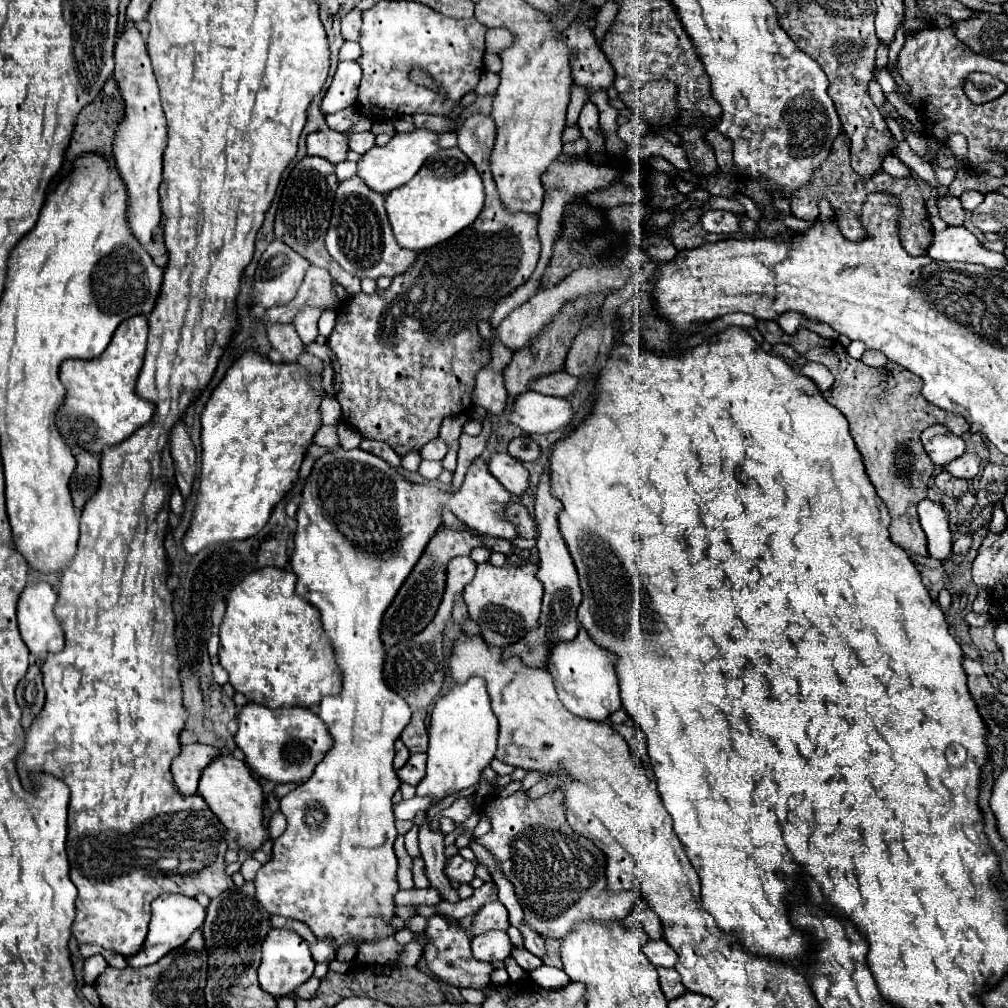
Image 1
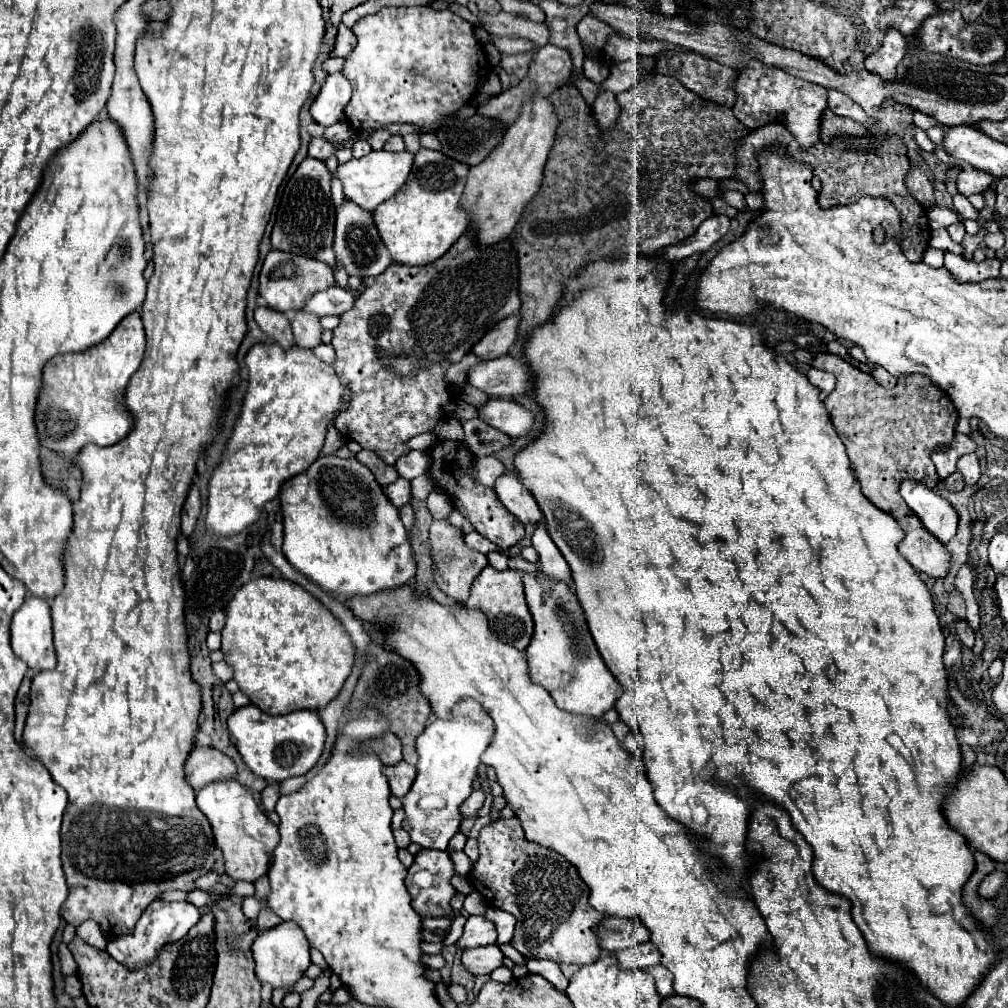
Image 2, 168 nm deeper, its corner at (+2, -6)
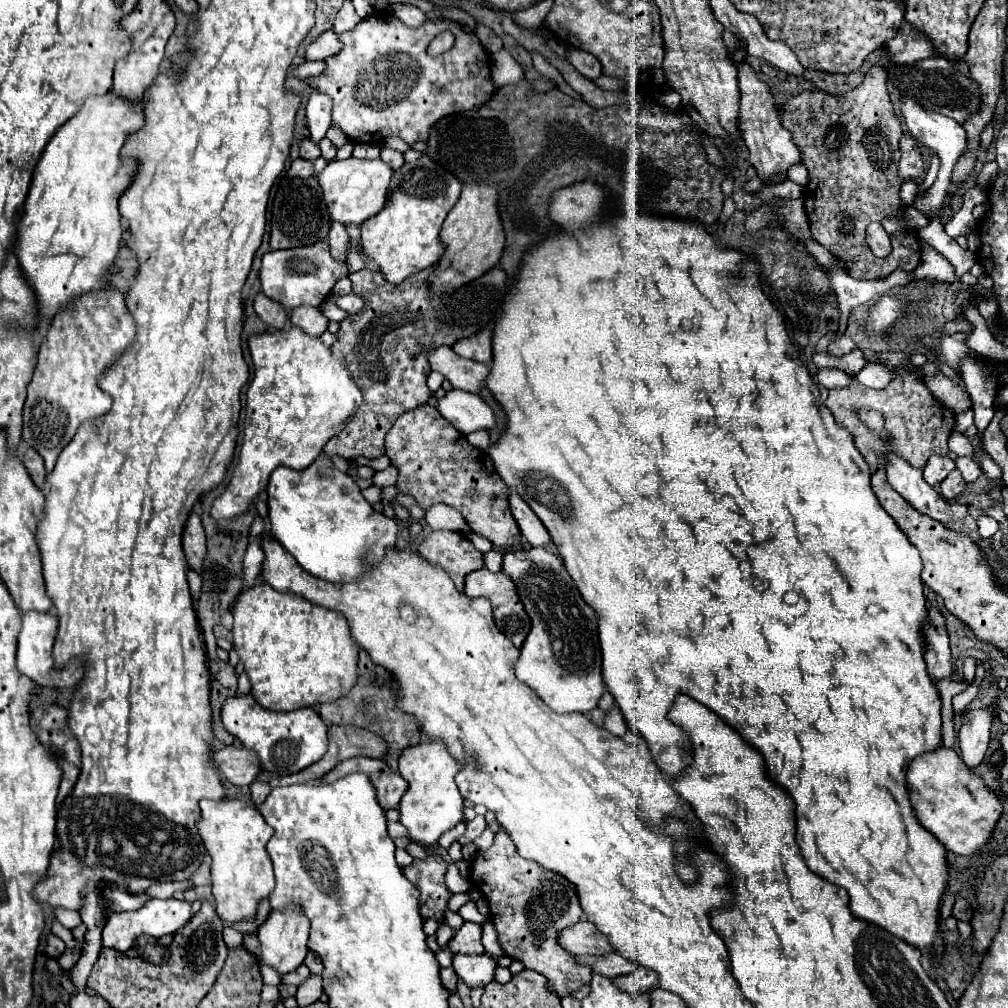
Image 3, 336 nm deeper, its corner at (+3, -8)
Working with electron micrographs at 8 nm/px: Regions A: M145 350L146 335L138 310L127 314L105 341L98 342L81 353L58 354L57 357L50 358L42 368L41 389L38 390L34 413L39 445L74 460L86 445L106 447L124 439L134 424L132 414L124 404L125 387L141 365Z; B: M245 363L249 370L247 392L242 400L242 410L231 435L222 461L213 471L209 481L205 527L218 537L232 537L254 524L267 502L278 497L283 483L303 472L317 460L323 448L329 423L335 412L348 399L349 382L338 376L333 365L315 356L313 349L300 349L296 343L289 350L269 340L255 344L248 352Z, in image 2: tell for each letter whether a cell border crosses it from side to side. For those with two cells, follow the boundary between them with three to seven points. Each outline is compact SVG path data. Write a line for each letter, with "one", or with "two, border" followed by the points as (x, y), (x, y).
A: one
B: one

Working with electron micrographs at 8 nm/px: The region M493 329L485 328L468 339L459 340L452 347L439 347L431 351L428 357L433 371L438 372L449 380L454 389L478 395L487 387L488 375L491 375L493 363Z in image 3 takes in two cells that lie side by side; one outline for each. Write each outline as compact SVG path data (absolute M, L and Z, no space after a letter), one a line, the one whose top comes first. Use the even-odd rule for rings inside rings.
M485 328L468 339L459 340L452 346L452 350L461 358L476 360L478 363L487 364L491 367L493 363L493 329Z
M452 347L434 349L428 361L433 371L444 375L454 389L476 395L487 387L488 375L491 375L491 367L487 364L461 358Z

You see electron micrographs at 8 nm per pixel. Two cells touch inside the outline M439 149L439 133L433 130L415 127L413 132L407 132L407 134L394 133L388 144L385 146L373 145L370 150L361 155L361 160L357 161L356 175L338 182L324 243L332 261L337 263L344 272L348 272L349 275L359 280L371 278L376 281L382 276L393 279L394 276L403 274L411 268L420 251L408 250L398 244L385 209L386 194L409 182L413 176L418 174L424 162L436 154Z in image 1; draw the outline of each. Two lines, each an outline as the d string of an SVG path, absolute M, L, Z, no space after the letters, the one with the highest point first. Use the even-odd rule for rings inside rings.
M415 127L413 132L407 132L407 134L394 133L388 144L385 146L373 145L370 150L361 155L361 160L357 161L356 175L367 184L368 188L386 195L416 176L424 162L436 154L439 149L439 133L433 130Z
M358 175L338 182L331 219L324 239L332 261L352 277L363 280L394 276L407 272L420 251L408 250L397 242L385 209L386 195L367 187Z

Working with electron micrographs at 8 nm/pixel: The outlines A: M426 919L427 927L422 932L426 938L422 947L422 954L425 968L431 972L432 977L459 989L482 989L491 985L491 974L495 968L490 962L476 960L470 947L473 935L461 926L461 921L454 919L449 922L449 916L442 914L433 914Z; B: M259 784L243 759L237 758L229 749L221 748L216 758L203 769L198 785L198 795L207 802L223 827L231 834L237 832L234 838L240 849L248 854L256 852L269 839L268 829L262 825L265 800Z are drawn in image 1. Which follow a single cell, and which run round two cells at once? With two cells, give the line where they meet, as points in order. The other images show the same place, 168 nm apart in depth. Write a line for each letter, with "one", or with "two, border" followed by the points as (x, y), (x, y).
A: one
B: one

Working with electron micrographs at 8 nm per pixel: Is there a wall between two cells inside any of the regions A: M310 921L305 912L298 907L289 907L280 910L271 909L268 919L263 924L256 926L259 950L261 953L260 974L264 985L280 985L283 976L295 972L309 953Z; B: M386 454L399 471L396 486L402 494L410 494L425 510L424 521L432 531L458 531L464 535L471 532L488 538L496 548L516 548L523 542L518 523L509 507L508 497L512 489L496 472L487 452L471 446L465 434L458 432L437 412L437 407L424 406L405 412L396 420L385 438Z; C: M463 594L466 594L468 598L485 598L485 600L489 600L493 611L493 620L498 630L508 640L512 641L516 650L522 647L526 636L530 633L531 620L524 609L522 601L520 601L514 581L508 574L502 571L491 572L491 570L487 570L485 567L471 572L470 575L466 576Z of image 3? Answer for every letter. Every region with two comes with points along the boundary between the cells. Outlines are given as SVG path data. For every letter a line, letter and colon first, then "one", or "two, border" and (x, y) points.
A: two, border (260, 960), (262, 963), (269, 965), (281, 977)
B: two, border (425, 510), (434, 503), (446, 503), (461, 515), (471, 531)
C: one

